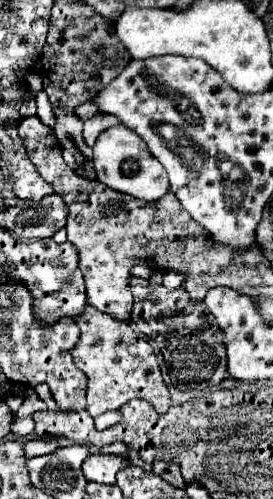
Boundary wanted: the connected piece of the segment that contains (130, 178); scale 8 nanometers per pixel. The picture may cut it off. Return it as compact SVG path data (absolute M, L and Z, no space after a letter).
M122 124L112 126L98 136L98 140L94 144L92 164L96 170L96 178L102 184L106 184L112 190L130 194L134 198L150 202L150 200L162 198L170 190L168 176L166 176L166 170L162 168L162 164L154 156L150 156L142 138Z

